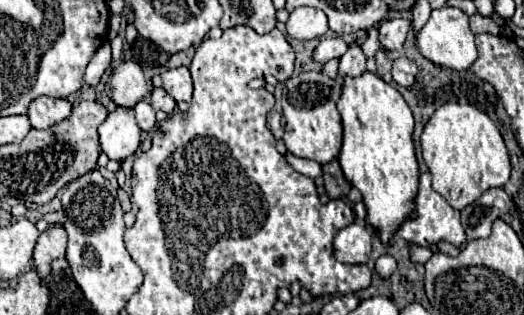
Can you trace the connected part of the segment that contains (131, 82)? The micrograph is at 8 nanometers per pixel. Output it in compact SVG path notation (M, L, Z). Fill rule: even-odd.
M136 61L118 63L112 69L112 77L106 85L106 91L116 105L134 107L140 99L148 95L146 77L142 73L142 67Z

